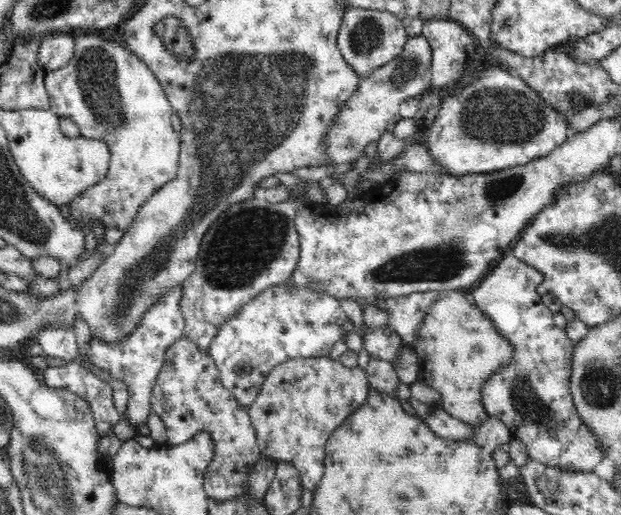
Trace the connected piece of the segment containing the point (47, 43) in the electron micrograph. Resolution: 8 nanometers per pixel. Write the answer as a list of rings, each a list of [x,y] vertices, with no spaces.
[[[58,32],[46,35],[38,42],[36,58],[45,72],[55,71],[72,58],[75,38],[72,34]]]

